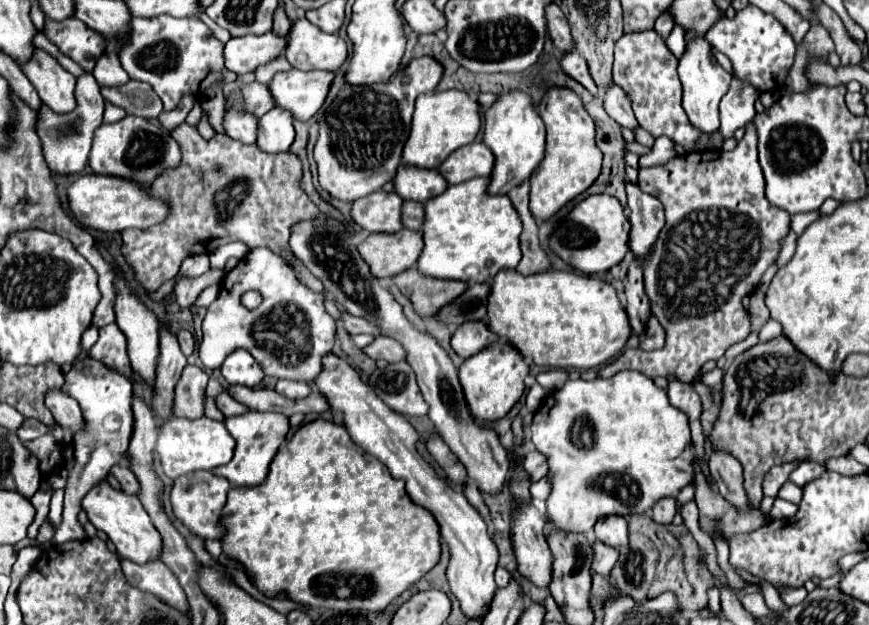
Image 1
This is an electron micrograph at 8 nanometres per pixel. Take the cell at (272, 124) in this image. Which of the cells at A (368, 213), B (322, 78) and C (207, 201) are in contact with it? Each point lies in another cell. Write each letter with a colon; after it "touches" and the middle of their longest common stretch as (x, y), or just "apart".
A: apart
B: touches (287, 111)
C: touches (268, 151)

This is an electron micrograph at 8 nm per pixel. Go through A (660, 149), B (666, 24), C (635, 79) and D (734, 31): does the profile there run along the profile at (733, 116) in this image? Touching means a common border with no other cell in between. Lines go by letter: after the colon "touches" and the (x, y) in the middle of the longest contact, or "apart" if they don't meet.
A: apart
B: apart
C: apart
D: touches (747, 83)

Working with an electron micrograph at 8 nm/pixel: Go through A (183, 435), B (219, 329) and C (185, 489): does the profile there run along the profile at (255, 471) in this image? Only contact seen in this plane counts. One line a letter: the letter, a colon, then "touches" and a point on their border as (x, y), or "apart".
A: touches (233, 448)
B: apart
C: touches (222, 477)

